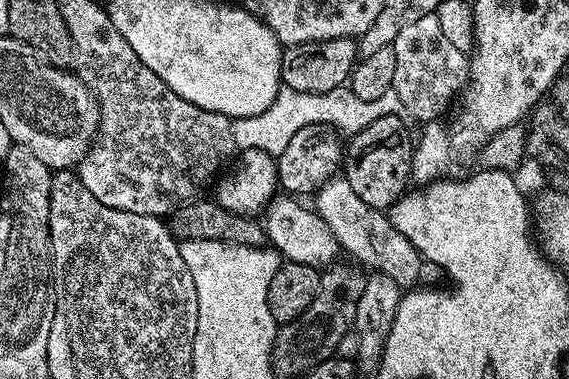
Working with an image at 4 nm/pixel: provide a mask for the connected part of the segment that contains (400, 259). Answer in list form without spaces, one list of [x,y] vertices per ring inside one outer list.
[[[344,176],[330,178],[316,192],[317,198],[318,215],[328,224],[332,236],[336,236],[339,247],[355,258],[355,263],[371,266],[371,271],[391,277],[401,288],[414,288],[421,283],[418,281],[422,278],[424,259],[417,246],[400,234],[398,226],[390,223],[383,211],[364,204]]]

